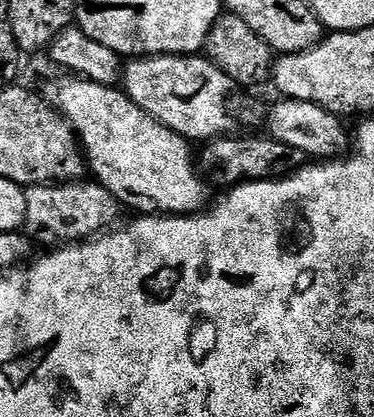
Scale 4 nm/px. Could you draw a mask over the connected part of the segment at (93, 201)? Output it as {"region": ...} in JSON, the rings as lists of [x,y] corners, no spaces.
{"region":[[[79,179],[52,185],[31,185],[25,192],[25,232],[35,242],[43,241],[44,244],[50,245],[46,247],[58,247],[63,243],[81,243],[93,238],[115,224],[113,221],[117,219],[118,209],[120,210],[118,200],[93,179]]]}

